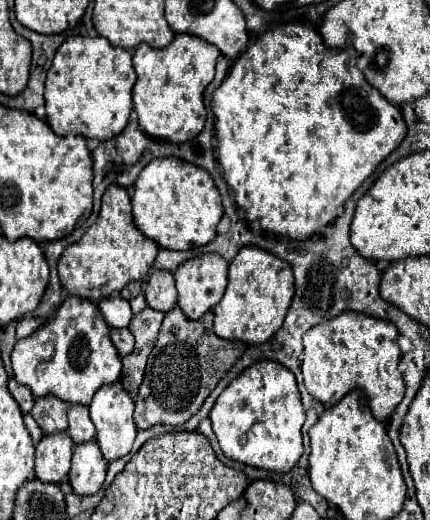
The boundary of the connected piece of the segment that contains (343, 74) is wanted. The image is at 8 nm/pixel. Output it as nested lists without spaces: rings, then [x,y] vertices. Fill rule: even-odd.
[[[292,22],[274,26],[266,34],[258,36],[258,59],[244,59],[242,55],[234,61],[232,69],[224,77],[222,85],[212,93],[212,111],[216,117],[216,153],[218,163],[222,167],[224,179],[228,187],[236,195],[238,207],[246,209],[248,221],[258,221],[262,229],[272,231],[276,235],[286,235],[292,239],[306,239],[312,233],[318,233],[322,227],[332,223],[336,219],[338,207],[344,205],[344,201],[362,185],[366,177],[374,173],[374,169],[402,143],[406,137],[406,123],[402,119],[402,113],[398,107],[394,107],[390,101],[386,101],[372,85],[366,83],[362,77],[362,71],[356,69],[356,51],[352,45],[344,49],[328,49],[320,37],[318,30],[307,22]]]

